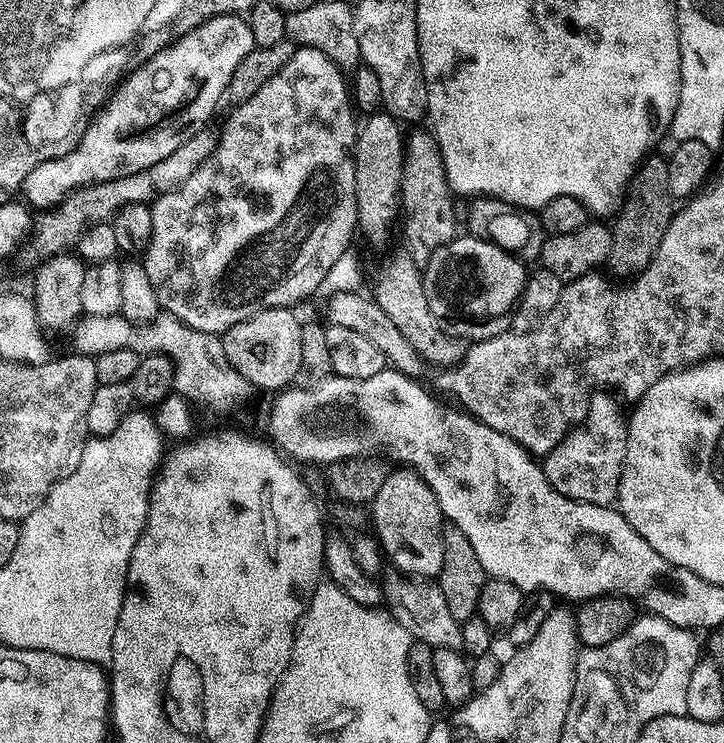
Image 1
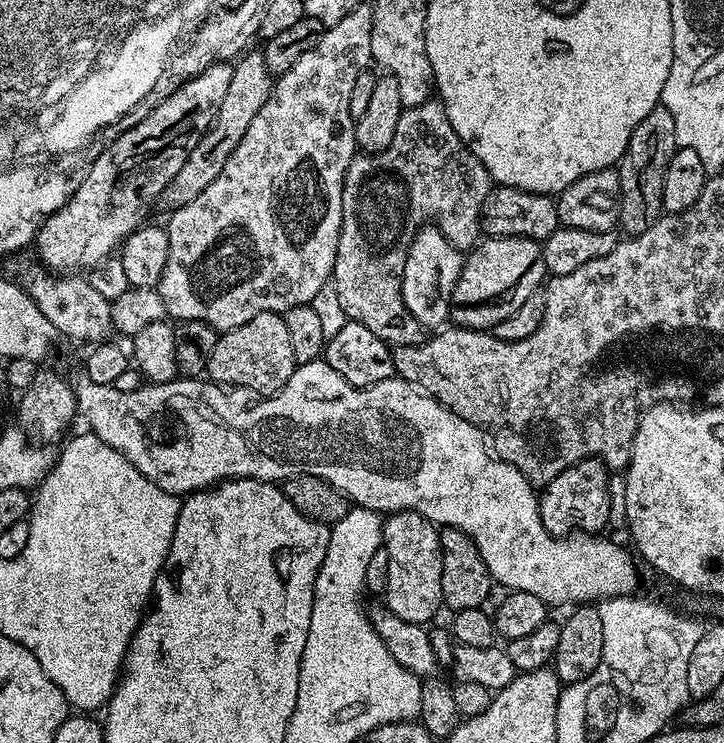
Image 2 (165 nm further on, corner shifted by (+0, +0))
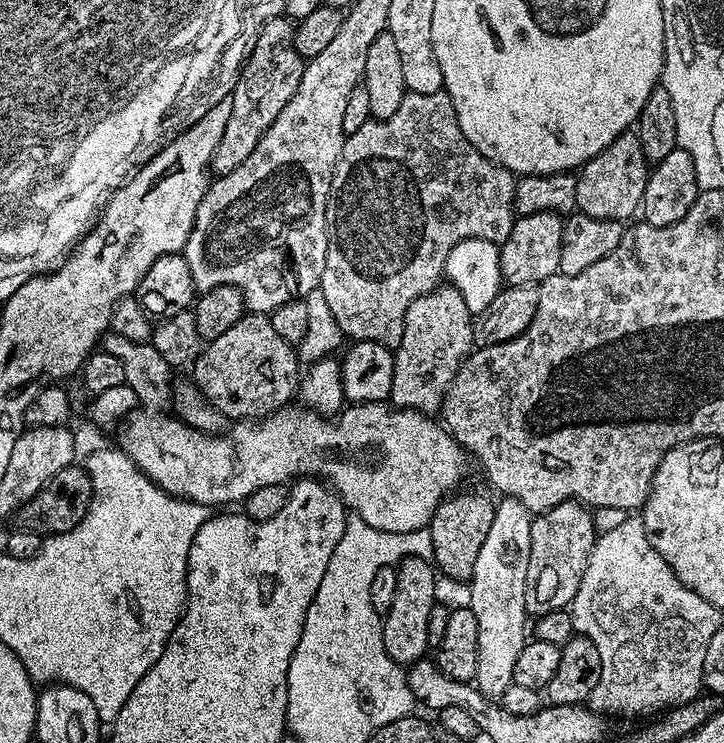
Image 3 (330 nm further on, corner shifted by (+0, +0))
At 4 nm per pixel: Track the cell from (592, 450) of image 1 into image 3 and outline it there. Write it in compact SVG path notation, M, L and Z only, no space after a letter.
M567 500L533 519L530 526L530 566L526 570L526 610L529 617L550 614L559 608L567 609L574 594L578 594L590 550L598 535L598 527L591 514L579 500Z

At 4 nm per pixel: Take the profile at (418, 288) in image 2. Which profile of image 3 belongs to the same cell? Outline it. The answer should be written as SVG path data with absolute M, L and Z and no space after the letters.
M436 286L424 296L410 302L410 310L406 310L406 322L402 330L402 342L394 349L394 386L390 397L397 408L413 408L416 412L432 414L444 403L448 387L454 382L461 364L473 351L472 322L474 314L466 306L466 298L460 291L451 286Z

